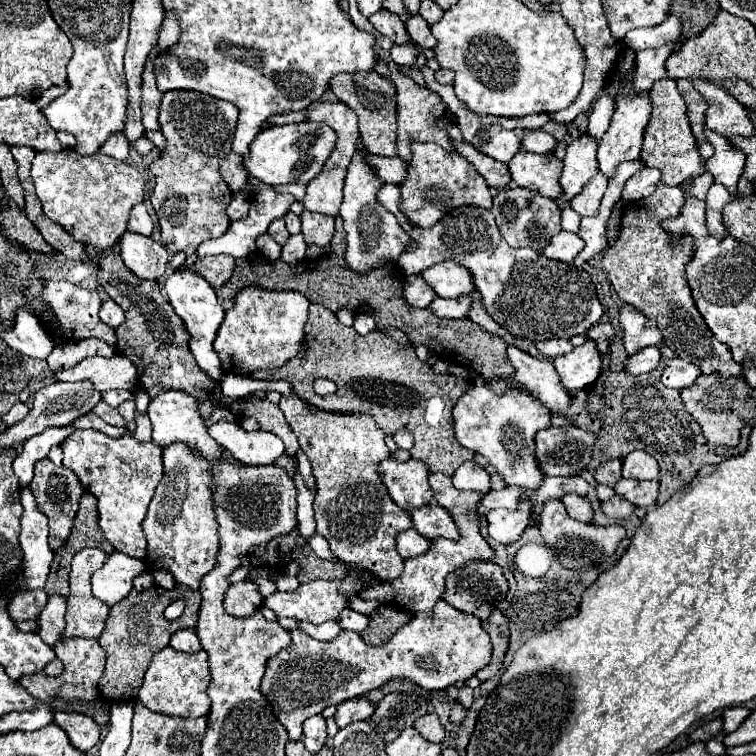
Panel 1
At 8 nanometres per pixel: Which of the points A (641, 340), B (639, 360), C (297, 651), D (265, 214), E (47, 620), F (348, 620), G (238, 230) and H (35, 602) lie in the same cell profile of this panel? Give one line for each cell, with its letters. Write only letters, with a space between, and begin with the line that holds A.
A
B
C
D G
E
F
H

